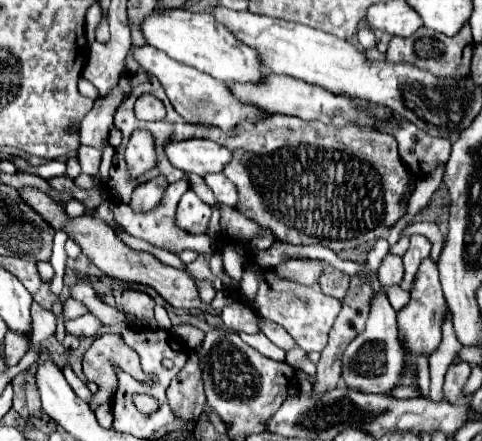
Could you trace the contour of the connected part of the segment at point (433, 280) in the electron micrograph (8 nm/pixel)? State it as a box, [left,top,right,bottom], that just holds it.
[397,258,447,364]

